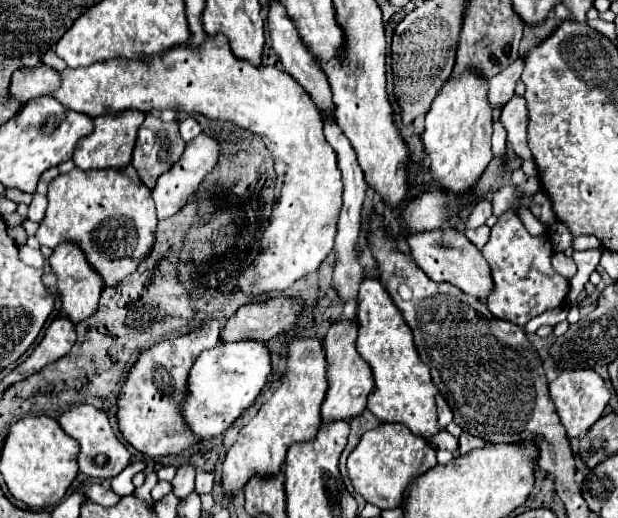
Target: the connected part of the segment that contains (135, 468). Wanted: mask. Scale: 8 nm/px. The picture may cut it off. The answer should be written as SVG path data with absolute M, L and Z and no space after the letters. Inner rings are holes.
M137 461L137 463L131 463L127 469L123 469L117 477L111 479L111 489L113 489L119 497L133 495L135 487L133 487L131 479L133 479L135 473L139 473L139 471L143 471L143 469L145 469L145 463L139 463L139 461Z

